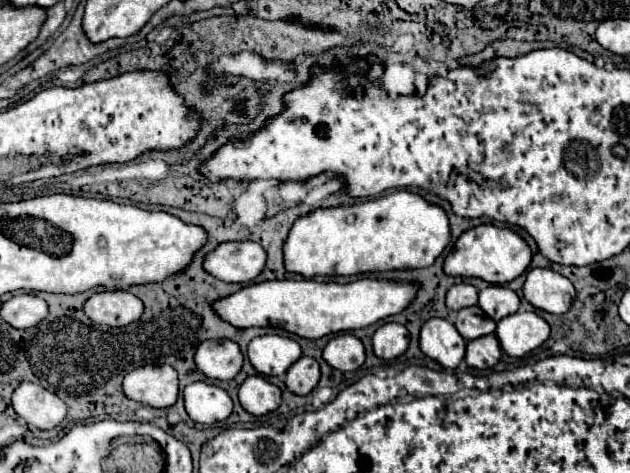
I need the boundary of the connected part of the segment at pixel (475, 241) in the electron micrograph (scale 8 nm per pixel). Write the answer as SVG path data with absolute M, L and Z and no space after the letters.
M481 224L477 228L463 232L457 238L453 250L445 258L443 272L461 278L481 278L489 284L507 284L517 276L521 276L527 270L529 262L531 262L531 250L519 234L515 234L509 228Z

